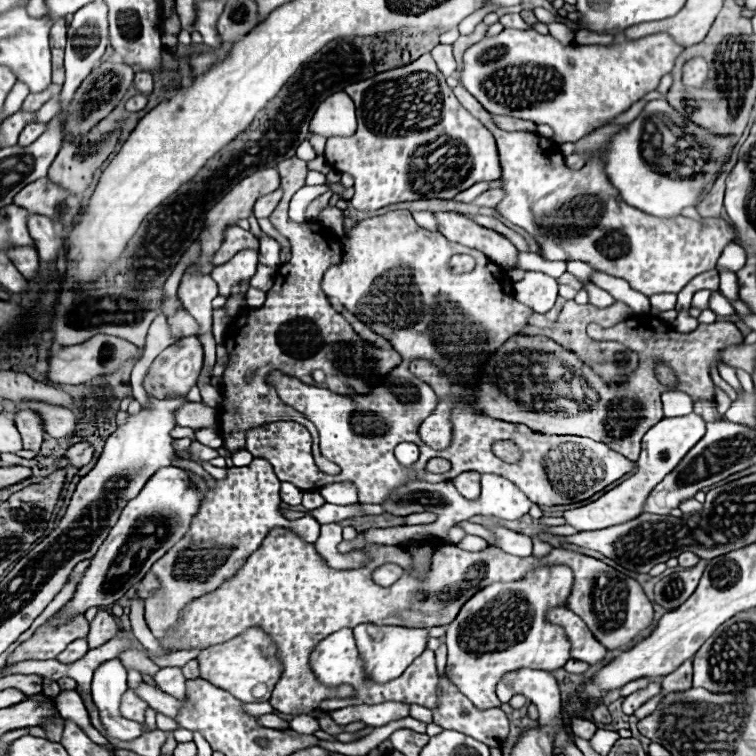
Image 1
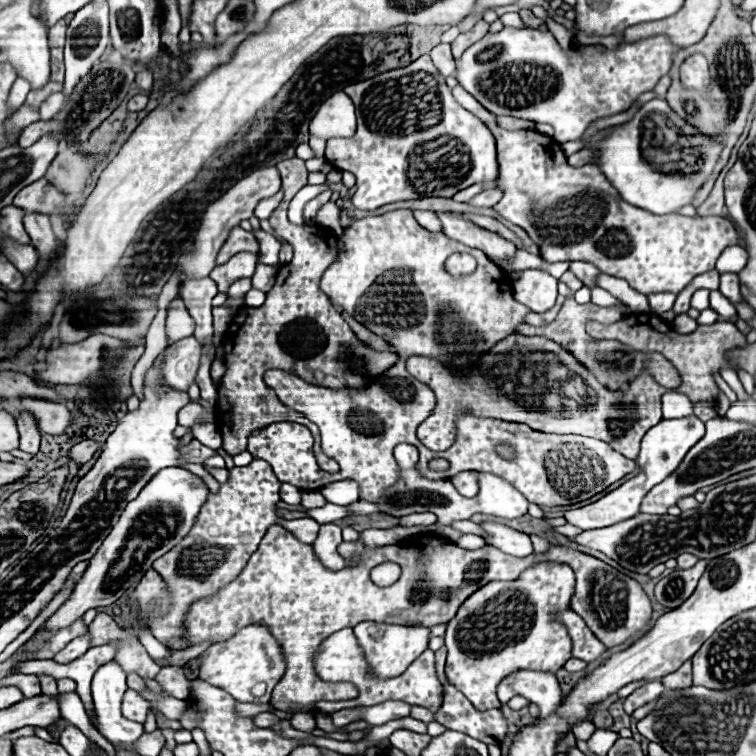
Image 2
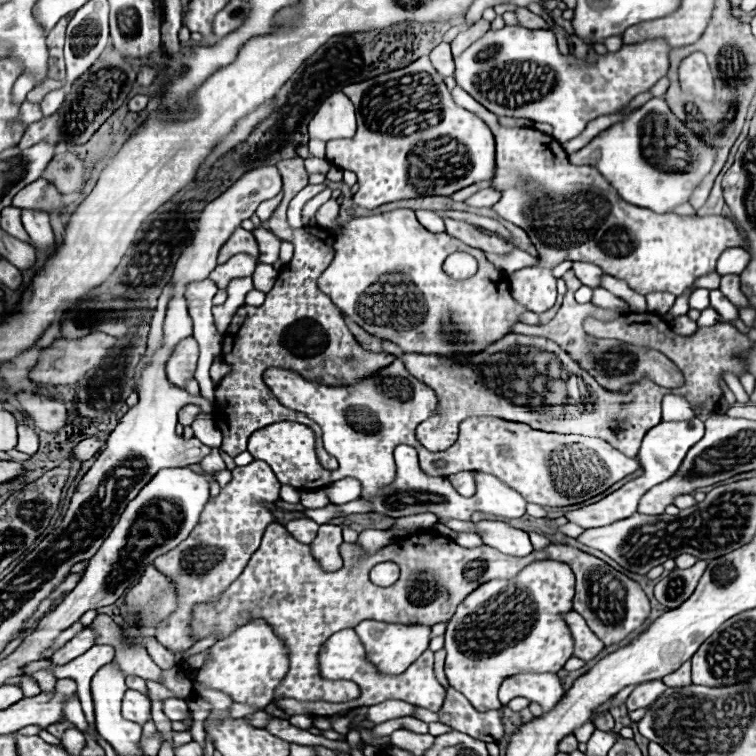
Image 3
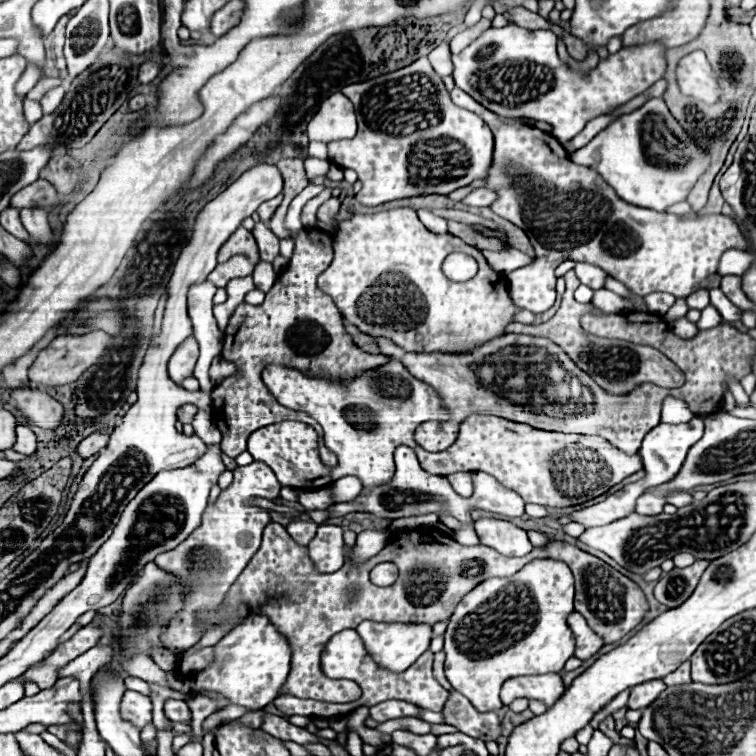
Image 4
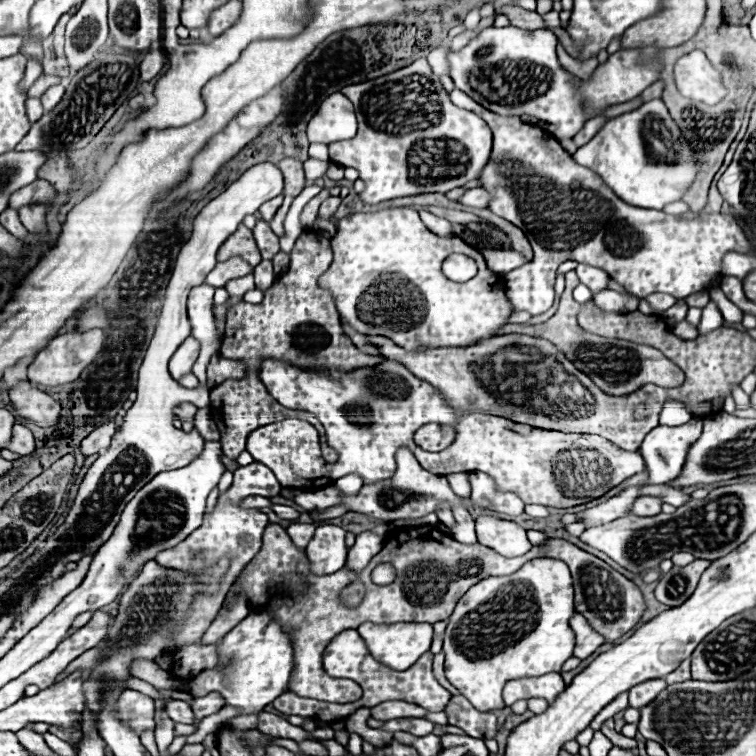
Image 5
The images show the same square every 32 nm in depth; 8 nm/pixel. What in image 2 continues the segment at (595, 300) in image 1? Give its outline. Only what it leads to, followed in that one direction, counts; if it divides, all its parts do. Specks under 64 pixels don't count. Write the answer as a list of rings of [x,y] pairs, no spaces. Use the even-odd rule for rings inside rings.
[[[590,286],[590,294],[592,294],[590,302],[596,304],[596,306],[600,306],[600,308],[606,308],[606,306],[614,306],[614,304],[618,304],[618,300],[616,300],[610,292],[606,292],[606,290],[598,288],[598,286]]]

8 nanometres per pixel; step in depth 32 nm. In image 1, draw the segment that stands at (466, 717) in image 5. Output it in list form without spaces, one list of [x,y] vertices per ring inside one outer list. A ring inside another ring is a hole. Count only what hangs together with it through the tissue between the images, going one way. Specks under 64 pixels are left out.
[[[446,672],[440,676],[440,682],[438,682],[438,706],[432,712],[434,712],[434,724],[438,724],[438,726],[442,726],[446,730],[456,730],[456,732],[462,732],[466,736],[472,736],[472,738],[488,744],[490,748],[500,748],[506,742],[508,732],[510,732],[508,718],[506,718],[506,714],[500,708],[488,708],[488,710],[476,708],[458,690],[458,686],[450,682]]]

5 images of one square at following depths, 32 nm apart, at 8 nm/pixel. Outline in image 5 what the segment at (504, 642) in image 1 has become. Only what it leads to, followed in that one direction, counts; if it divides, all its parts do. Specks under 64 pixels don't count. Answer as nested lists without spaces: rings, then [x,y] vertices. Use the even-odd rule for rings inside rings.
[[[530,560],[512,576],[490,576],[486,580],[480,580],[462,596],[462,600],[456,604],[454,614],[450,616],[442,650],[446,654],[446,678],[480,712],[502,710],[502,686],[508,680],[560,672],[562,664],[572,658],[574,632],[568,626],[568,620],[574,612],[572,576],[562,560]]]

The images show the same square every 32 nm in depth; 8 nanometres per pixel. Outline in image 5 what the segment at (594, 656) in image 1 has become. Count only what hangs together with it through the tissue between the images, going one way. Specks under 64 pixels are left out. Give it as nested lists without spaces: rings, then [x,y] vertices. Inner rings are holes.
[[[574,614],[574,616],[570,618],[570,628],[572,628],[574,634],[576,634],[576,648],[574,648],[574,656],[580,658],[580,660],[588,658],[590,654],[596,652],[598,646],[604,644],[604,638],[588,626],[588,622],[584,620],[582,614]]]

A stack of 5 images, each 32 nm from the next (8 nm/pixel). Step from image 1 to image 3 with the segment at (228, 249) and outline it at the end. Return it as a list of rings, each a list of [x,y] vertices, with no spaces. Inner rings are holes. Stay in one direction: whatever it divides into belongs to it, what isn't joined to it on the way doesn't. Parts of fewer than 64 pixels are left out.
[[[236,228],[234,234],[230,236],[230,240],[220,248],[220,254],[218,254],[218,264],[224,264],[226,260],[230,260],[230,256],[234,254],[252,254],[254,258],[258,258],[258,244],[252,236],[252,232],[244,230],[244,228]]]

